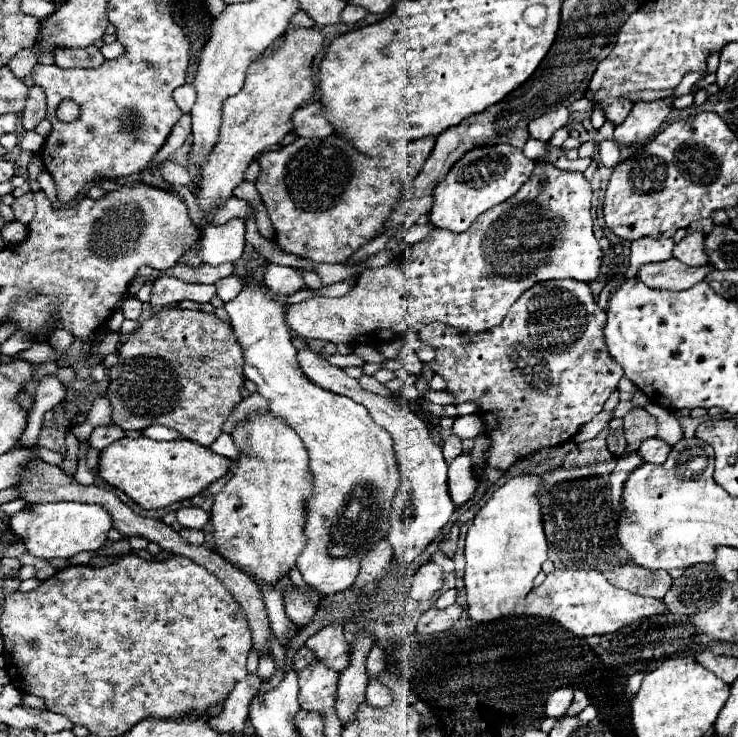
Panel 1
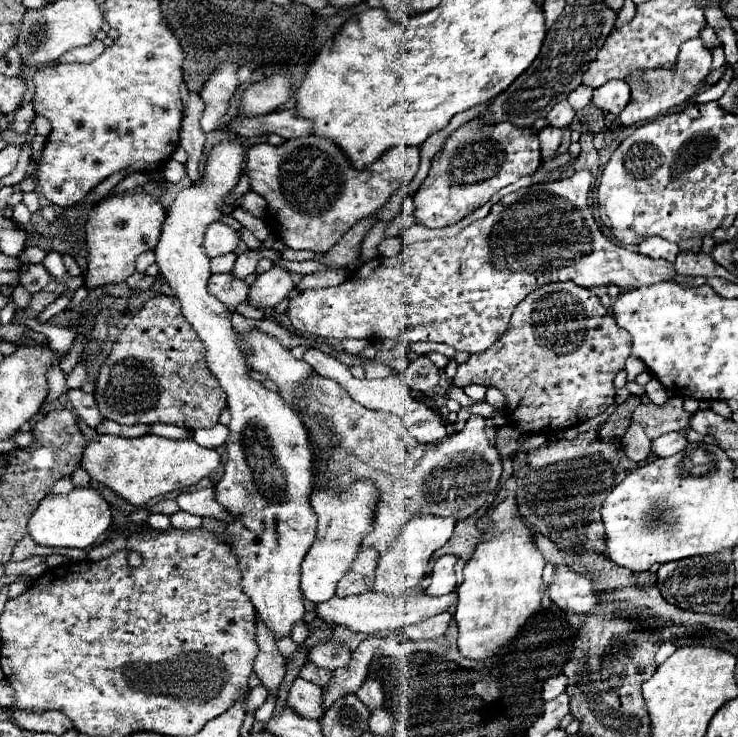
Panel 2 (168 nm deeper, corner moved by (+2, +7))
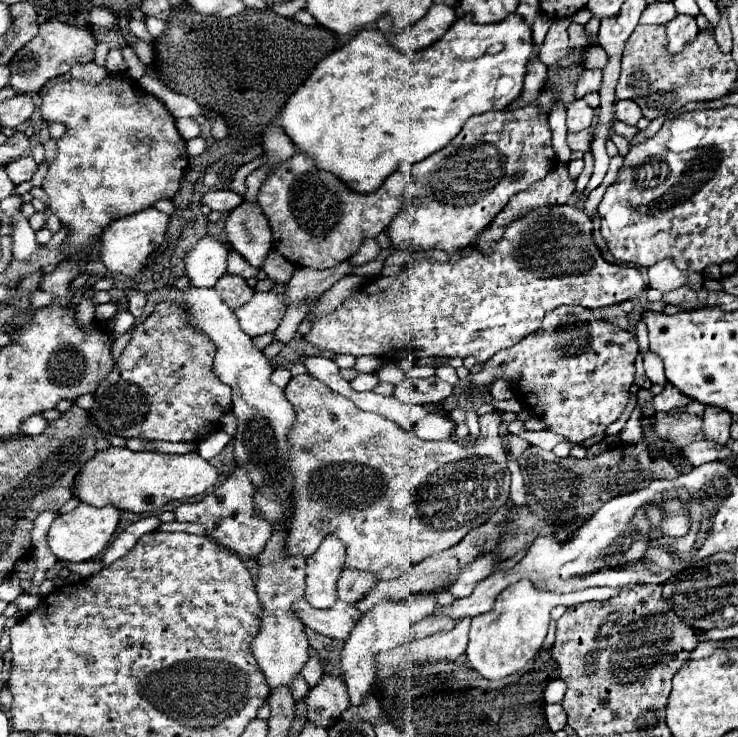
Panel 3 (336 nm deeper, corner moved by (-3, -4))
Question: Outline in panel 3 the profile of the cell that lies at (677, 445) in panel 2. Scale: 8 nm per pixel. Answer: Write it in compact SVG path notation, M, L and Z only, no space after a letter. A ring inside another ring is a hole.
M700 440L700 442L692 442L686 448L682 448L682 456L692 464L692 466L700 466L704 462L712 462L718 458L718 450L722 446L710 440Z

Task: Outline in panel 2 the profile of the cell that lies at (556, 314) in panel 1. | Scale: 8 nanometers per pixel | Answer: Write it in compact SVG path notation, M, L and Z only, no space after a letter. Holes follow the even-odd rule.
M571 281L547 283L517 305L509 331L503 333L491 349L475 353L467 363L459 365L453 383L457 387L481 383L485 387L501 389L507 397L507 415L523 435L551 435L597 417L615 403L613 379L625 367L629 355L631 335L615 325L615 319L601 305L599 297Z

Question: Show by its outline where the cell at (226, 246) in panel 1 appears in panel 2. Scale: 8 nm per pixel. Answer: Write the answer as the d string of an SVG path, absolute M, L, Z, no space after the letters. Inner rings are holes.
M215 221L205 229L203 249L205 249L205 255L209 259L235 251L237 243L239 243L237 231L233 231L229 225L225 225L221 221Z

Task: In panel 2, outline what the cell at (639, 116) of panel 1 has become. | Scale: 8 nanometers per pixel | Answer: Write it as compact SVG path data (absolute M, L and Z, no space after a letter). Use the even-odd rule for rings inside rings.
M697 37L691 41L685 41L679 49L679 57L675 63L675 69L633 69L631 75L625 79L631 87L631 101L623 109L623 113L617 117L623 127L635 125L639 121L653 121L661 113L667 113L675 105L683 105L687 99L691 99L703 85L705 77L711 71L711 51L709 47ZM645 85L653 85L647 87ZM659 87L659 89L655 89Z

